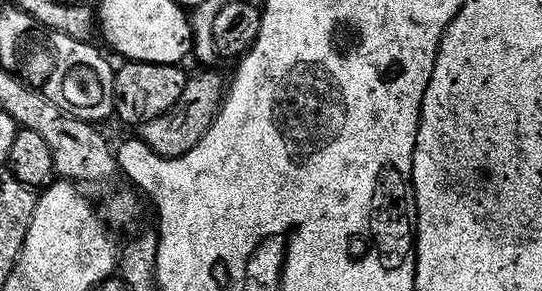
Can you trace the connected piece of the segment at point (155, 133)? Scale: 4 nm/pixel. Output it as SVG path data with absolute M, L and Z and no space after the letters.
M202 68L199 74L191 73L184 84L184 92L180 92L180 100L176 100L176 104L172 104L168 112L160 112L156 120L148 120L143 126L137 127L137 137L161 158L179 158L198 143L204 132L208 132L219 106L222 105L224 93L224 78L210 69L214 68Z

